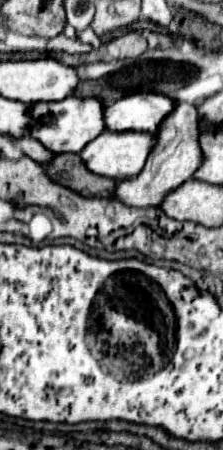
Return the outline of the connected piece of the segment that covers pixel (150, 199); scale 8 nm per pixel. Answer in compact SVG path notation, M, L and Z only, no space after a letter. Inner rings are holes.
M179 102L177 108L165 118L157 132L157 144L151 150L145 168L141 174L121 180L115 196L127 206L161 206L163 198L171 194L171 190L177 190L183 182L191 180L191 174L199 170L199 162L203 162L203 150L199 150L199 134L201 134L201 124L197 124L197 108L193 104Z

